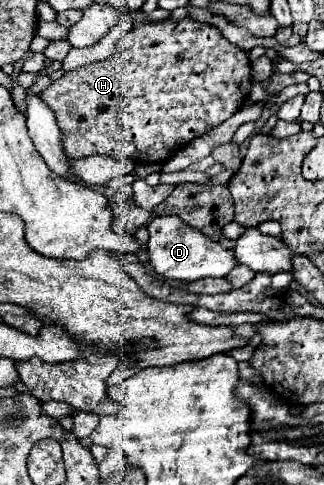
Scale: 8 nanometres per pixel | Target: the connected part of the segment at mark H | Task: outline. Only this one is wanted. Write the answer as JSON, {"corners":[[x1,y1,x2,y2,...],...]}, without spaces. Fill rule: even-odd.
{"corners":[[187,16,129,30,119,40,111,58,65,72,45,92,41,92,41,98,55,112,61,128,63,150,69,158,103,154,127,158,135,164,159,164,169,160,181,146,231,118,243,106,249,92,251,62,247,54,223,38,219,28,201,24]]}

